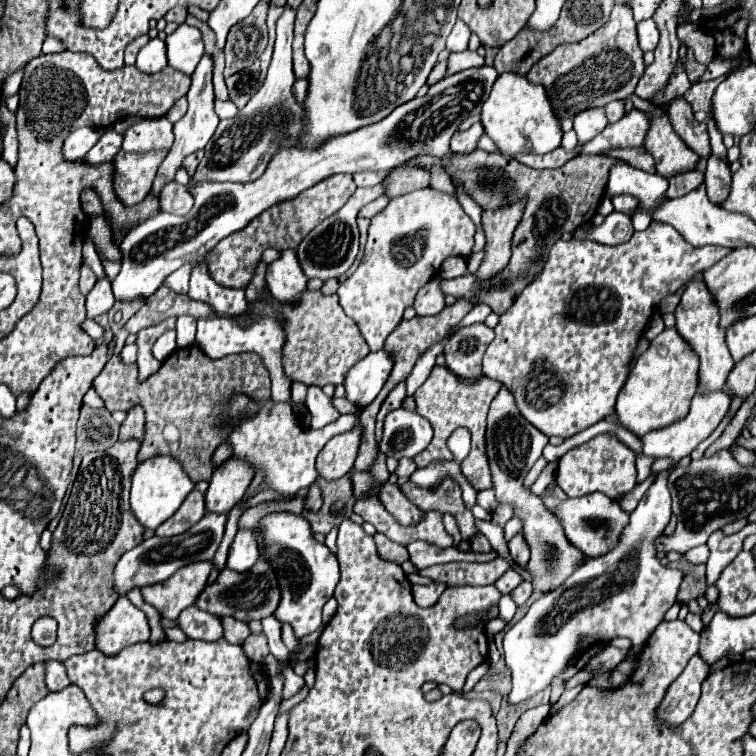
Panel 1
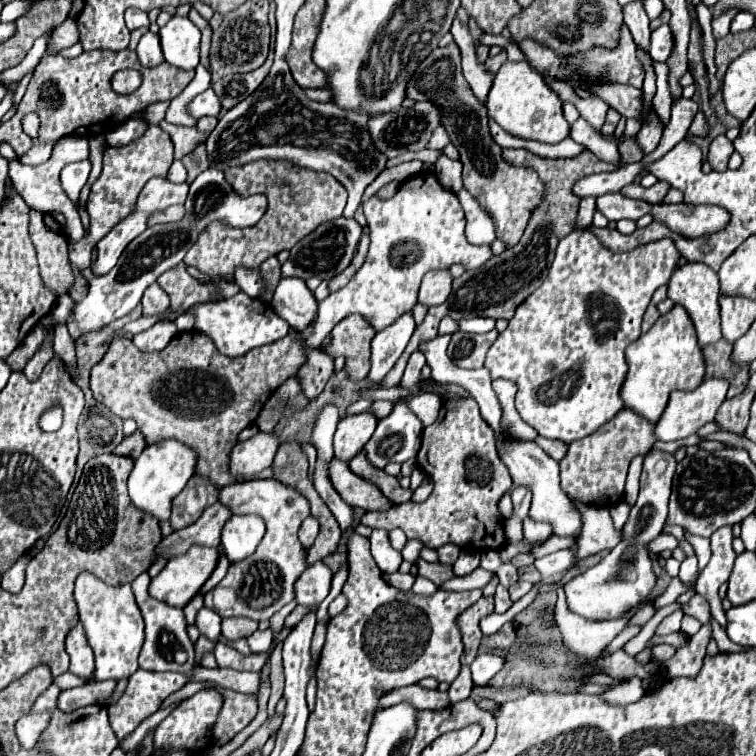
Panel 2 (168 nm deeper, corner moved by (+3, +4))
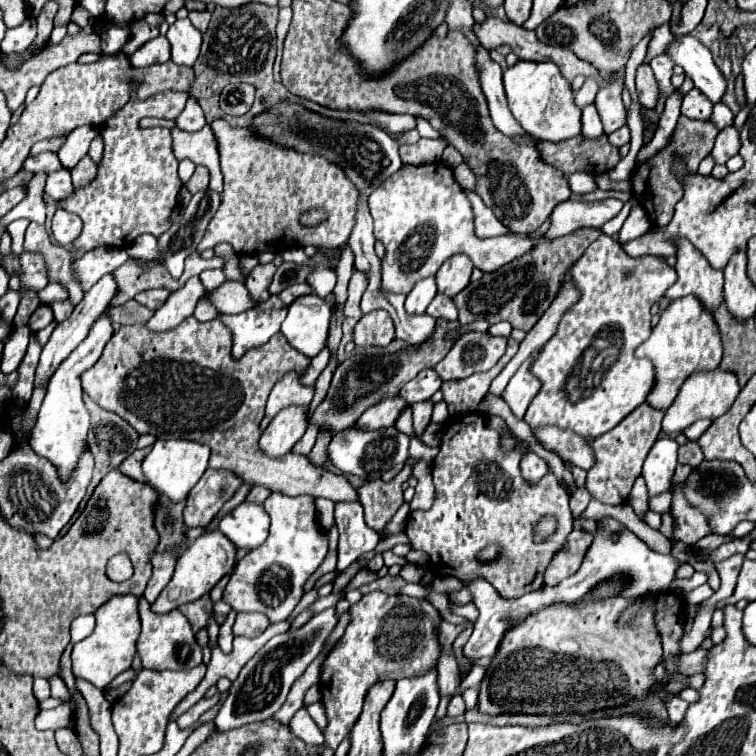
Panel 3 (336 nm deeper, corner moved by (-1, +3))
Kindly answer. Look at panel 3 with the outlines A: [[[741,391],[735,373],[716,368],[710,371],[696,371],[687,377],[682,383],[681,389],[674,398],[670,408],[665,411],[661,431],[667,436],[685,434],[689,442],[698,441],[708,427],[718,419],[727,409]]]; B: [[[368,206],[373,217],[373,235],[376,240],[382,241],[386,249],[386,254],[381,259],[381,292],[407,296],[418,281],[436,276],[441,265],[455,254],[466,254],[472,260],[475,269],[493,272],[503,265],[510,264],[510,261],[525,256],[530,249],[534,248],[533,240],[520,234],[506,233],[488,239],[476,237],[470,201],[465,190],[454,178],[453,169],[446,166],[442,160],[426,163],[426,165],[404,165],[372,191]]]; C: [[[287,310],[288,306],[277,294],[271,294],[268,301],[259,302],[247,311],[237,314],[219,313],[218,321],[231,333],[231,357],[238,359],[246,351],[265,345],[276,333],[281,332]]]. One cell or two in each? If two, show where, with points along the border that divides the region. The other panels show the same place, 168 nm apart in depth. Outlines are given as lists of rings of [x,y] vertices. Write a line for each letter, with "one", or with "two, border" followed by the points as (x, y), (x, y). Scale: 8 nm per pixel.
A: two, border (713, 421), (709, 418), (699, 418), (681, 431)
B: one
C: one

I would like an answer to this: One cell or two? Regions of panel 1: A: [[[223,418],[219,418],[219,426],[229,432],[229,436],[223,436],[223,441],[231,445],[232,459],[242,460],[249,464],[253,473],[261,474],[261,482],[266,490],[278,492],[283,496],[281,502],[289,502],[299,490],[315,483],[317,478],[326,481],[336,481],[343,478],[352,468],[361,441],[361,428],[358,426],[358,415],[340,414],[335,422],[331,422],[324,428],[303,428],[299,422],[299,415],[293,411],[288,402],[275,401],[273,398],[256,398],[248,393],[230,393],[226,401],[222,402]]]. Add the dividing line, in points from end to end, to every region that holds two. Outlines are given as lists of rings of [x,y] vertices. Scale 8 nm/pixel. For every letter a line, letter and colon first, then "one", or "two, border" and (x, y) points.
A: two, border (357, 425), (347, 431), (334, 435), (321, 448), (315, 458), (315, 470), (318, 477)

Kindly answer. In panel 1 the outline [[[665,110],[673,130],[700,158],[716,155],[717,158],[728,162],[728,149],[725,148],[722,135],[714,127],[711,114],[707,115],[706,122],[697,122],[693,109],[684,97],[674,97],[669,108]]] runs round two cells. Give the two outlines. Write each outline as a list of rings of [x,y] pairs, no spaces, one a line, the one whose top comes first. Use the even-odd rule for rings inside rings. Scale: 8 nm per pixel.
[[[674,97],[669,108],[665,109],[669,115],[671,127],[693,152],[700,158],[712,155],[710,137],[706,122],[697,122],[694,111],[684,97]]]
[[[711,114],[707,115],[706,124],[710,137],[712,155],[716,155],[717,158],[720,158],[721,160],[728,162],[728,152],[727,152],[728,149],[725,148],[722,135],[720,135],[716,127],[714,127],[714,120],[712,120]]]

